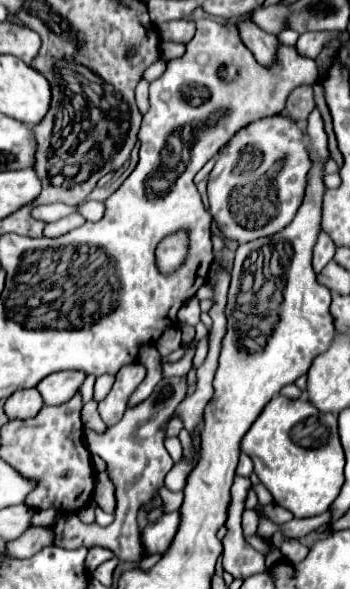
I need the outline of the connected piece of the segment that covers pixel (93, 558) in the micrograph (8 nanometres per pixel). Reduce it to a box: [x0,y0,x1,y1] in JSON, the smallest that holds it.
[85,548,113,572]

